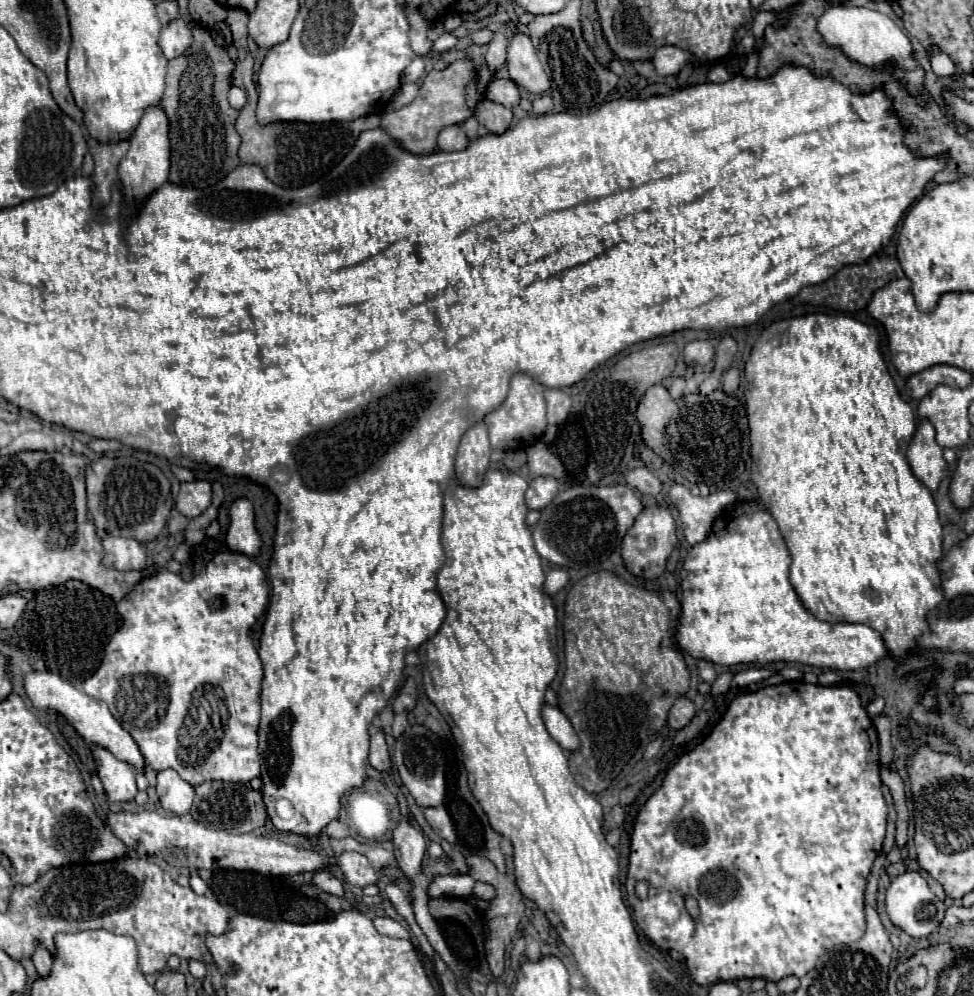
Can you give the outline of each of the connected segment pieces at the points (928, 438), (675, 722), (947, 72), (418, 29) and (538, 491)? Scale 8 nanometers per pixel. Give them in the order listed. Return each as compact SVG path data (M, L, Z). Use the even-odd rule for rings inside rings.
M927 419L919 421L919 427L907 449L907 459L915 477L919 477L919 481L931 491L935 491L941 479L947 475L943 449L937 445L935 429Z
M679 697L675 701L675 705L671 707L667 725L671 729L683 729L685 725L689 725L689 721L693 719L693 715L695 715L695 703L691 699L687 699L687 697Z
M936 46L931 47L930 62L934 73L937 75L952 77L955 74L955 65L952 60Z
M415 11L415 13L409 13L407 15L407 21L409 21L409 41L411 41L411 49L417 53L417 55L425 55L429 53L431 49L431 41L427 39L427 19Z
M535 477L529 481L529 489L525 493L525 501L529 509L543 509L551 503L559 489L559 481L555 477Z

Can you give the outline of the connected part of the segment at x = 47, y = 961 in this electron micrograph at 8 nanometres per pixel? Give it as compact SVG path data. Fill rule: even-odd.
M37 947L35 955L33 955L33 963L35 963L35 967L37 967L37 973L39 973L39 975L45 979L45 977L51 973L53 957L51 957L51 953L49 953L47 949L43 949L43 947Z

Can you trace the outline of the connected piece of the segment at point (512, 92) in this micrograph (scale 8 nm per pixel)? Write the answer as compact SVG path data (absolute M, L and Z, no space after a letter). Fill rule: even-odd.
M493 79L487 85L487 95L485 97L489 101L501 103L505 107L513 107L513 105L519 103L521 93L519 93L519 87L511 79Z

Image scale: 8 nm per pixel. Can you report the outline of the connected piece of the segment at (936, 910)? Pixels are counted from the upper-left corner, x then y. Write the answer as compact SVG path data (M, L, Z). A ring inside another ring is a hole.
M905 871L903 875L897 875L887 887L887 915L893 921L893 925L907 931L911 937L927 937L941 925L941 919L945 915L945 903L931 893L921 873Z

